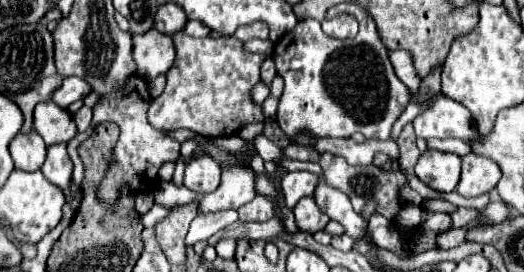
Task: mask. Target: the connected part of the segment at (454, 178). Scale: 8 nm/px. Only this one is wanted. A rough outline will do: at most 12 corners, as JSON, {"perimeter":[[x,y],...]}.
{"perimeter":[[427,151],[415,175],[435,191],[455,191],[461,157]]}

